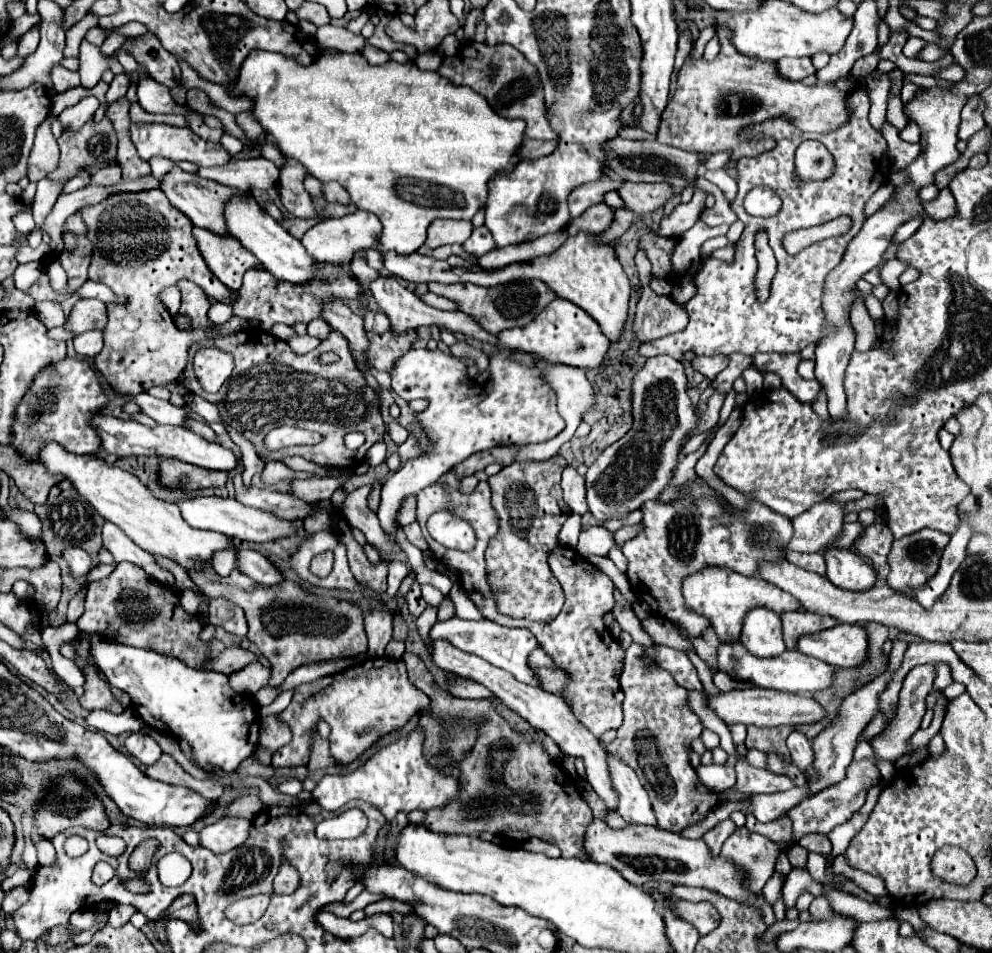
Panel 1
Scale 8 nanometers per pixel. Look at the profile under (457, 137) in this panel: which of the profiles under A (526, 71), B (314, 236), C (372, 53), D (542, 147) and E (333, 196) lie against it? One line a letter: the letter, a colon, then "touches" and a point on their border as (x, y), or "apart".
A: touches (486, 100)
B: touches (377, 219)
C: touches (369, 62)
D: touches (519, 148)
E: touches (342, 188)

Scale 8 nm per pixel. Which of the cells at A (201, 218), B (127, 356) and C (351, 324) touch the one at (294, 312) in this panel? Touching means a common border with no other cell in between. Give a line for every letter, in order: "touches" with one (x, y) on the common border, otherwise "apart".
A: apart
B: touches (235, 298)
C: touches (327, 300)

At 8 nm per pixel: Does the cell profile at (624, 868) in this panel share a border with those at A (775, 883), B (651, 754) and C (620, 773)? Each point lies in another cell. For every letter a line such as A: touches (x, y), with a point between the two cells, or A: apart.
A: touches (766, 898)
B: touches (668, 830)
C: touches (642, 825)

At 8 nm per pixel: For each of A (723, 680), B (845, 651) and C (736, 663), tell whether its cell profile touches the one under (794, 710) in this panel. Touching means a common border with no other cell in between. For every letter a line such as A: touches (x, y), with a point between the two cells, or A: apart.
A: touches (737, 689)
B: apart
C: touches (782, 690)

